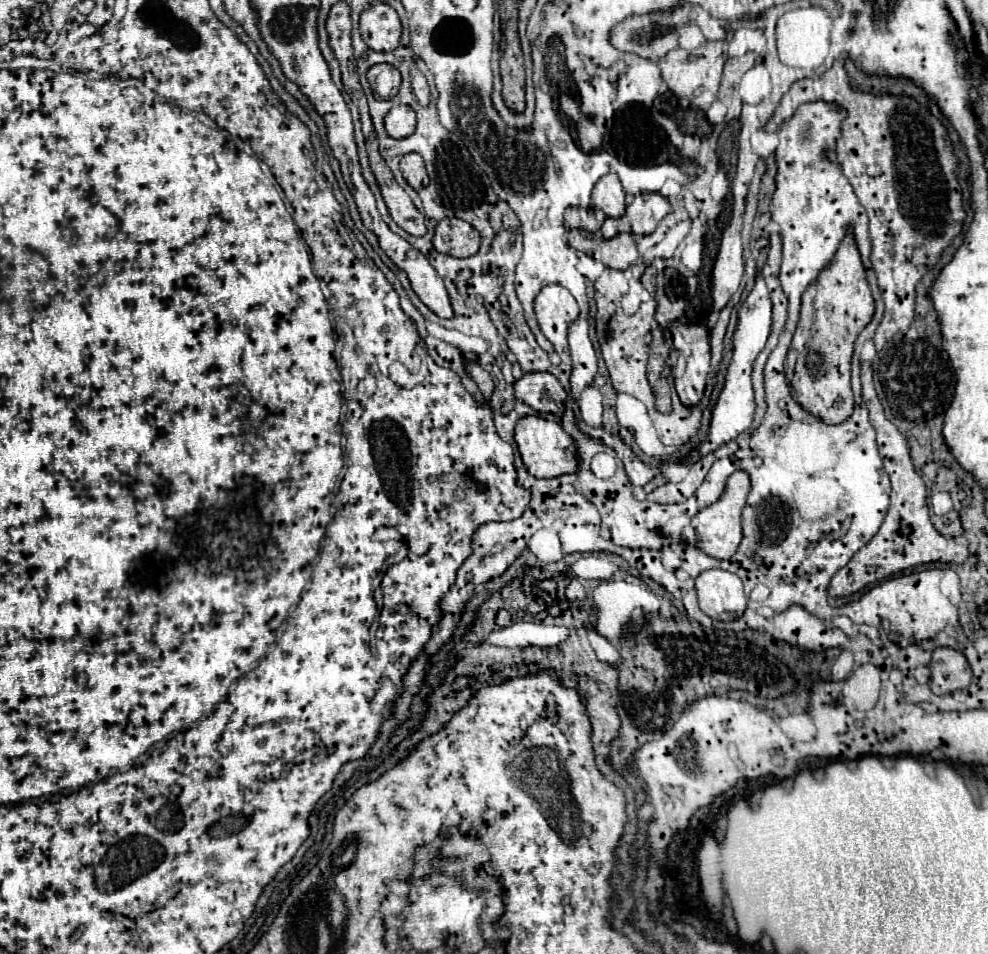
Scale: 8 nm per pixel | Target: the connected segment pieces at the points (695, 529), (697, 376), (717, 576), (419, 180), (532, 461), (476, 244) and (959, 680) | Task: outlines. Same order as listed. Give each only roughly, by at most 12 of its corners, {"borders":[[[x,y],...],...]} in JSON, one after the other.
{"borders":[[[742,470],[722,498],[702,508],[680,542],[712,558],[732,558],[750,492]],[[676,320],[673,349],[686,358],[676,372],[684,404],[698,404],[710,374],[710,336],[704,324]],[[726,570],[696,578],[700,610],[742,616],[748,602],[742,580]],[[406,154],[400,170],[406,182],[420,190],[428,184],[428,172],[420,154]],[[526,416],[516,444],[528,472],[580,470],[578,448],[558,422]],[[462,218],[436,226],[434,248],[468,258],[480,248],[480,234]],[[936,648],[928,668],[934,694],[964,690],[972,680],[966,656]]]}

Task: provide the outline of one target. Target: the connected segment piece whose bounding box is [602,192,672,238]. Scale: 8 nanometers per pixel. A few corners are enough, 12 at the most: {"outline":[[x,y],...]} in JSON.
{"outline":[[658,192],[636,194],[624,216],[606,218],[604,238],[652,234],[670,212]]}

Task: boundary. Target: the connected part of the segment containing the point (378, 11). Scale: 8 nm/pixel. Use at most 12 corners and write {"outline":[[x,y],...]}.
{"outline":[[388,4],[360,16],[364,42],[376,52],[398,48],[402,24]]}

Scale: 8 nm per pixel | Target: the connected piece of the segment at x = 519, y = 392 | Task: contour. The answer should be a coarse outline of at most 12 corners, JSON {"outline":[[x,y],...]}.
{"outline":[[548,372],[526,374],[516,398],[542,414],[562,416],[566,390]]}

